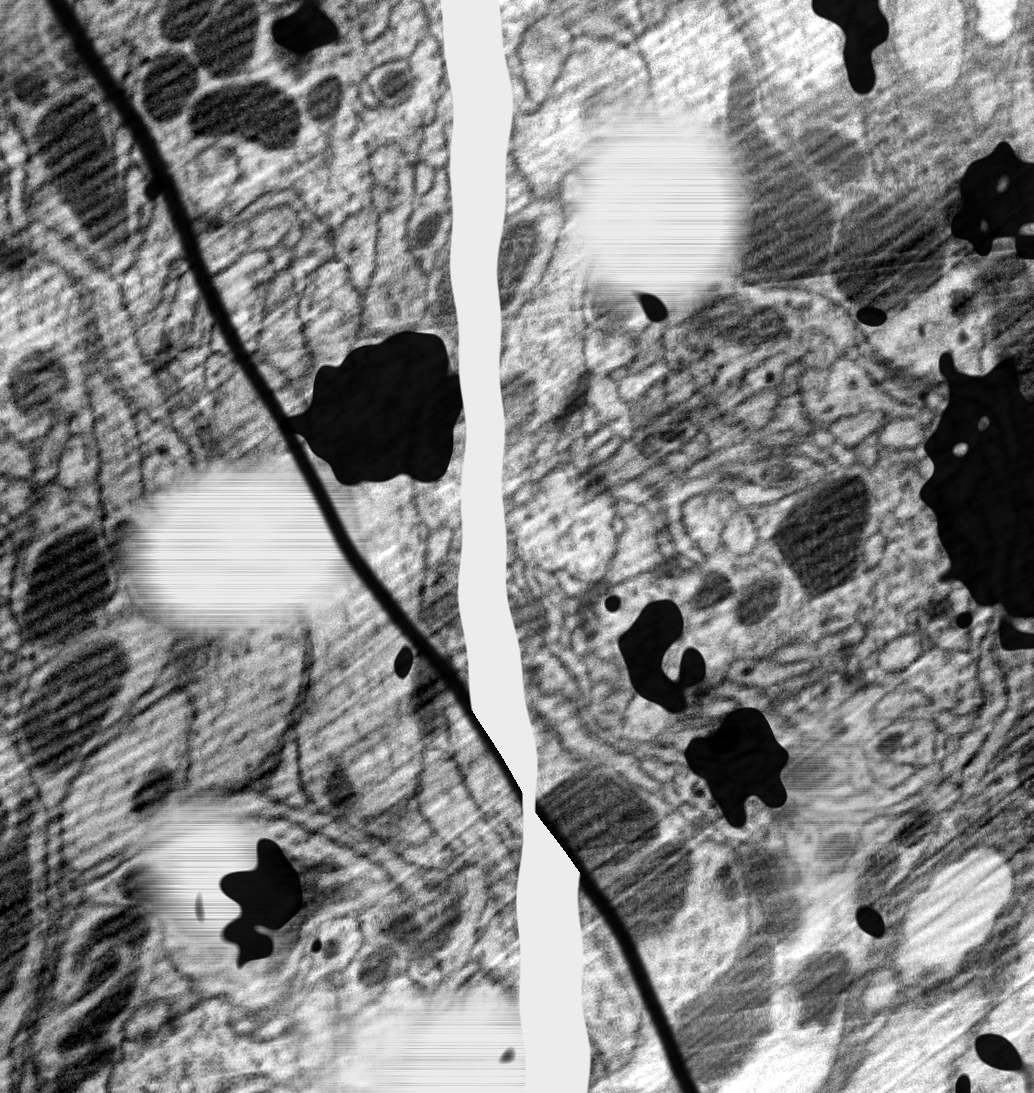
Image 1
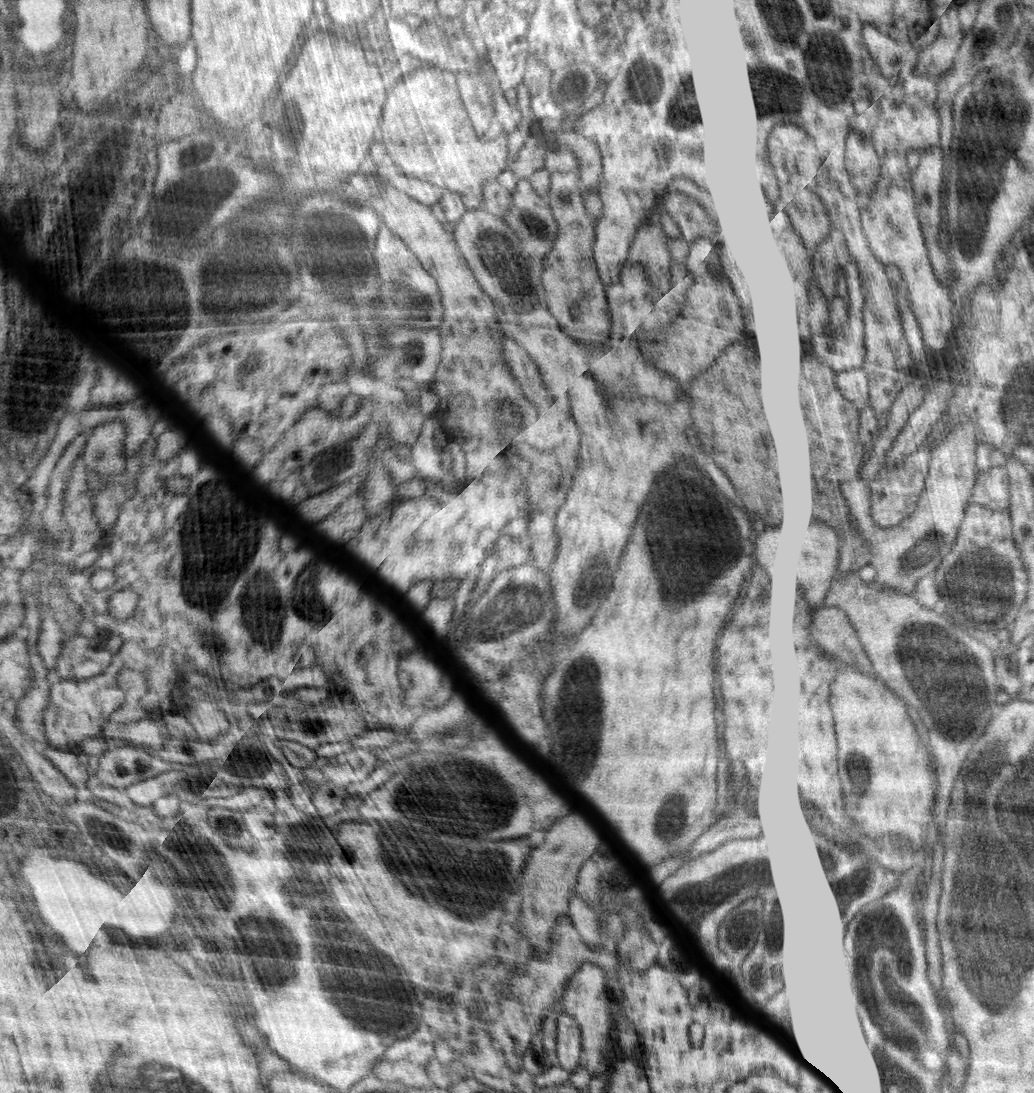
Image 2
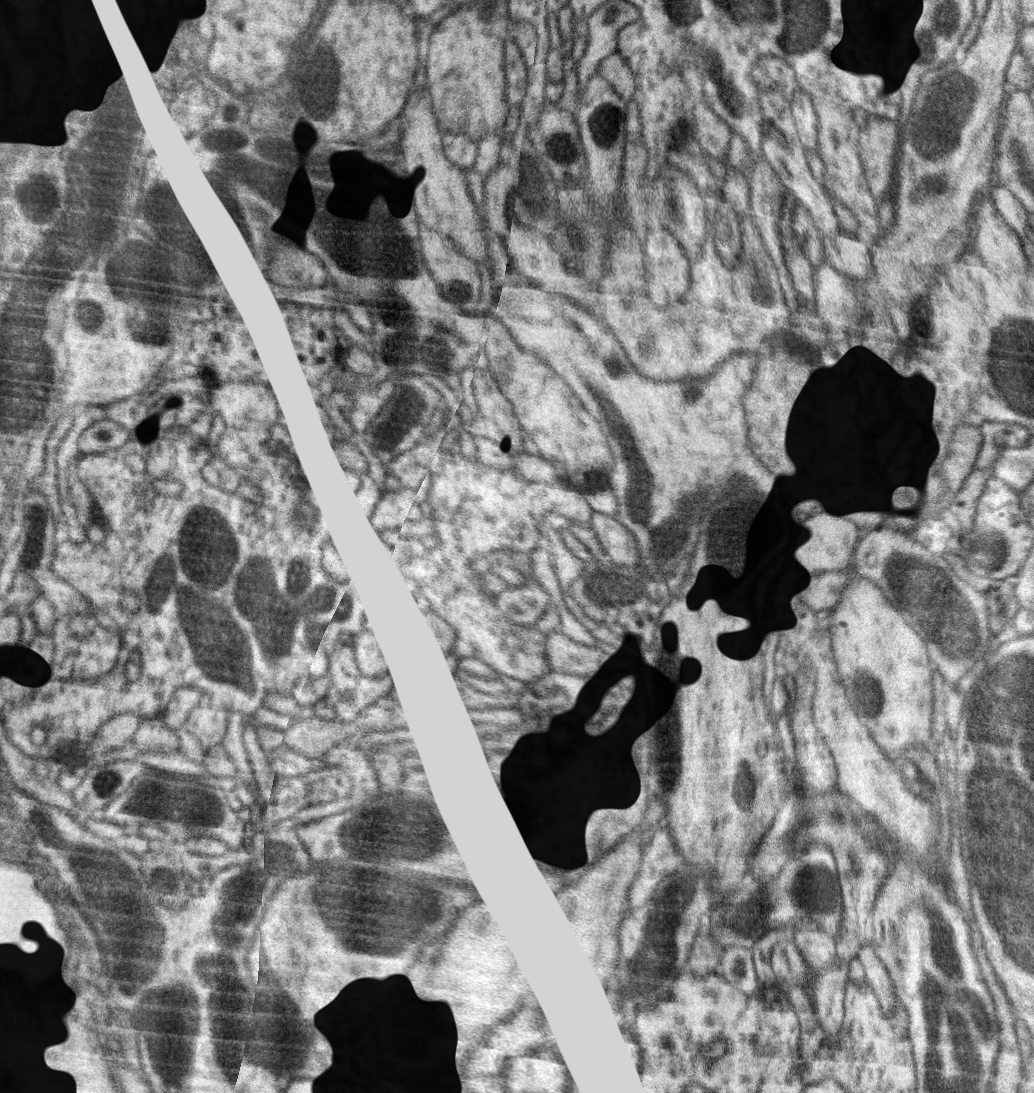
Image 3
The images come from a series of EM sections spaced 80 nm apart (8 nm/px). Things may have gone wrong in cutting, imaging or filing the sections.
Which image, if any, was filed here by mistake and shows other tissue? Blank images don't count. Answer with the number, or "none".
none

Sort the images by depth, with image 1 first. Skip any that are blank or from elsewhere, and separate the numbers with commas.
1, 2, 3

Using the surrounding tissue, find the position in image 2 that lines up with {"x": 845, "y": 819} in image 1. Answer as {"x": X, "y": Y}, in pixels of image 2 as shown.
{"x": 214, "y": 803}

